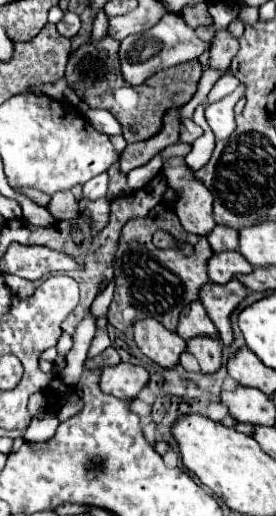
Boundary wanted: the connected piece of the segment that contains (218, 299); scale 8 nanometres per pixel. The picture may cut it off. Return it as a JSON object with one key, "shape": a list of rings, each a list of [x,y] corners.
{"shape":[[[207,282],[207,286],[201,288],[201,304],[205,306],[209,318],[213,320],[219,340],[223,344],[231,344],[233,340],[233,330],[229,326],[229,314],[233,308],[247,296],[247,288],[239,282],[227,282],[227,286],[217,286],[215,282]]]}

